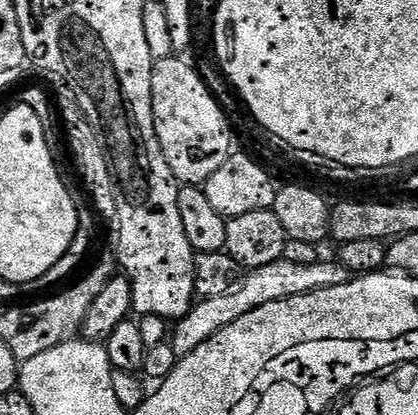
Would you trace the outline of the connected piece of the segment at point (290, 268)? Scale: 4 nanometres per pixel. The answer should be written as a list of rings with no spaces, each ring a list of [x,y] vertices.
[[[275,260],[267,266],[251,269],[240,288],[236,292],[227,291],[217,296],[208,296],[193,307],[191,311],[177,321],[172,332],[172,346],[176,350],[177,357],[192,353],[204,341],[208,341],[214,333],[225,328],[230,322],[242,318],[258,306],[264,306],[269,302],[289,300],[294,296],[304,295],[325,285],[346,283],[350,279],[350,273],[336,264],[328,264],[323,268],[323,263],[295,264],[289,260]]]

